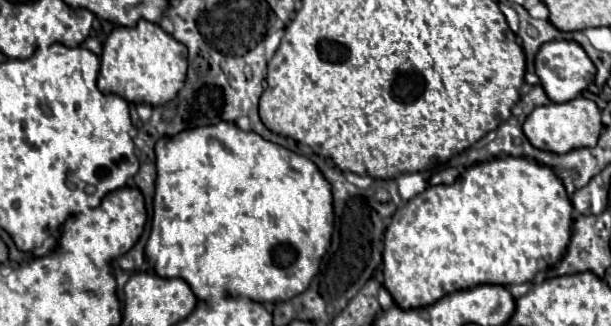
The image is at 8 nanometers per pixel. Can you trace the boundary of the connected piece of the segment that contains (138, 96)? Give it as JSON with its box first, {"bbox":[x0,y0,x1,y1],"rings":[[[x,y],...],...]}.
{"bbox":[99,19,187,107],"rings":[[[139,19],[135,27],[117,27],[103,45],[99,91],[115,93],[129,103],[145,103],[151,107],[171,101],[187,78],[187,47],[167,35],[159,25]]]}

